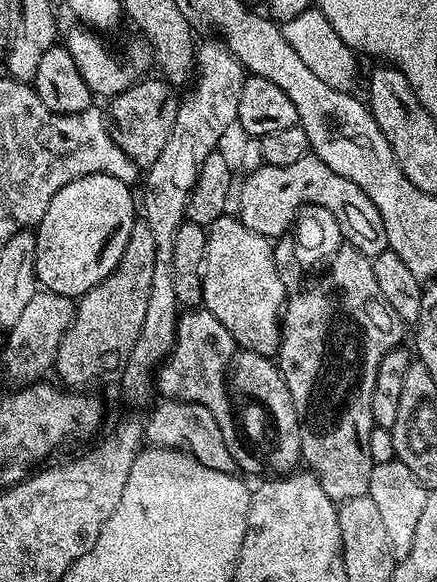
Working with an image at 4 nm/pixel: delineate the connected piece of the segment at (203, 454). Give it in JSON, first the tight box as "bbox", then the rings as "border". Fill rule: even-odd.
{"bbox":[145,399,236,473],"border":[[[163,399],[160,402],[145,417],[145,437],[152,446],[181,449],[189,456],[196,457],[205,467],[213,467],[222,473],[236,472],[233,455],[229,455],[229,447],[225,447],[225,435],[221,435],[221,427],[217,427],[217,419],[213,419],[213,411],[209,411],[209,407],[174,399]]]}

